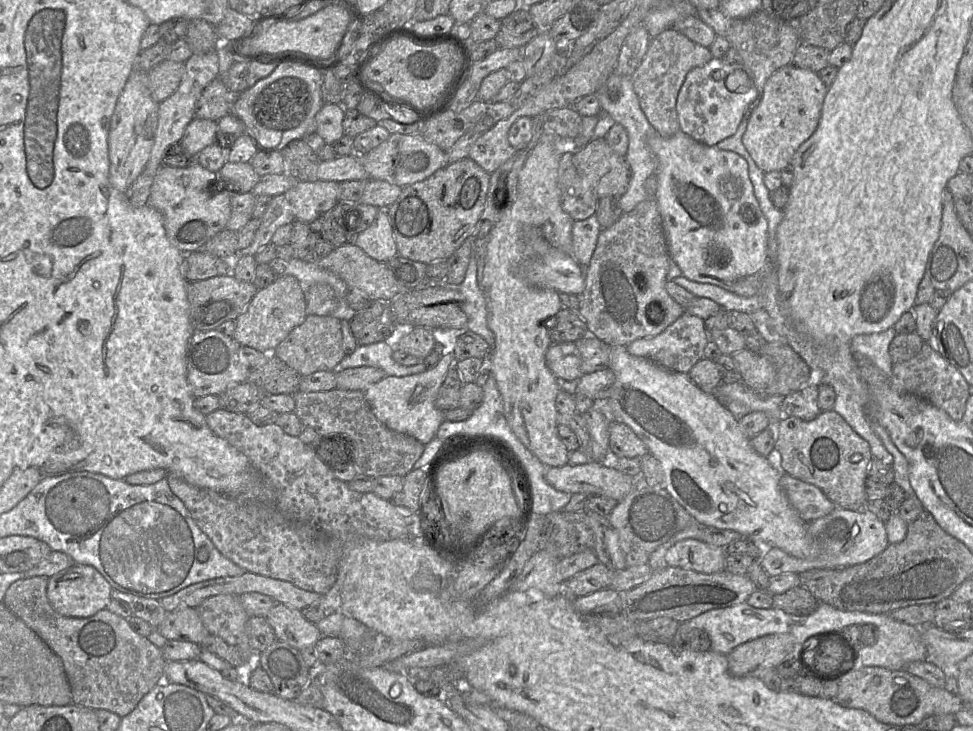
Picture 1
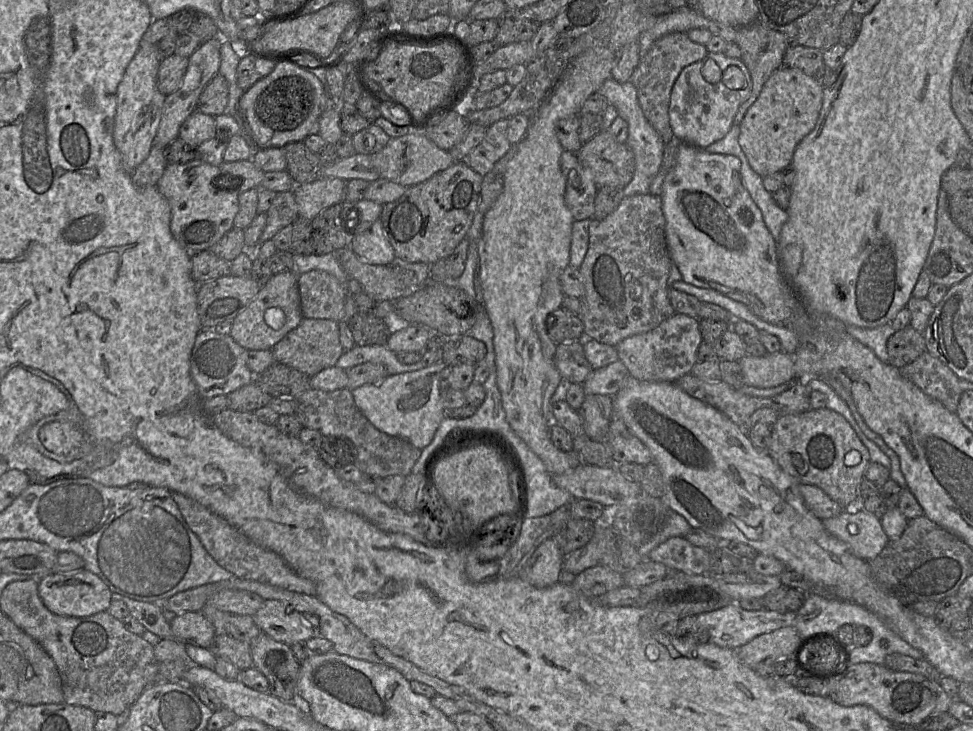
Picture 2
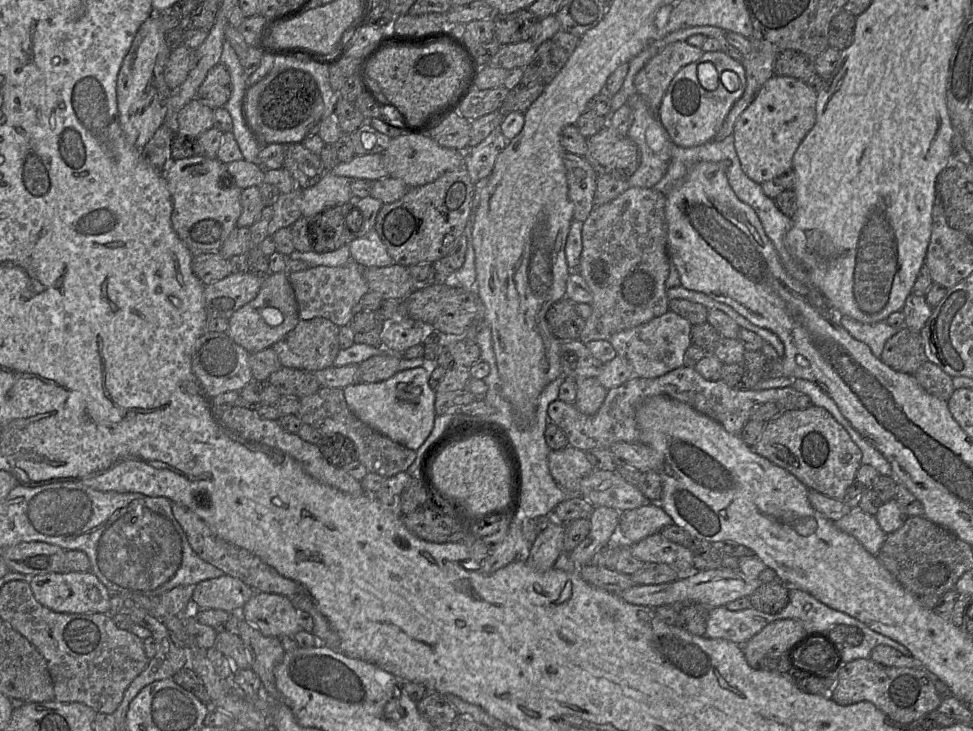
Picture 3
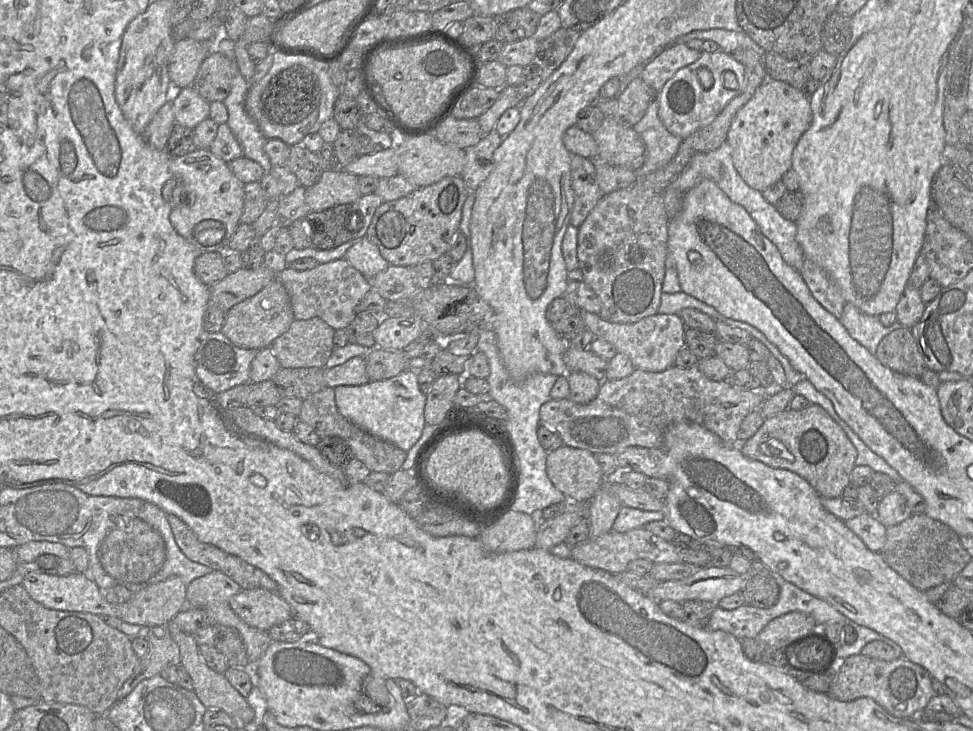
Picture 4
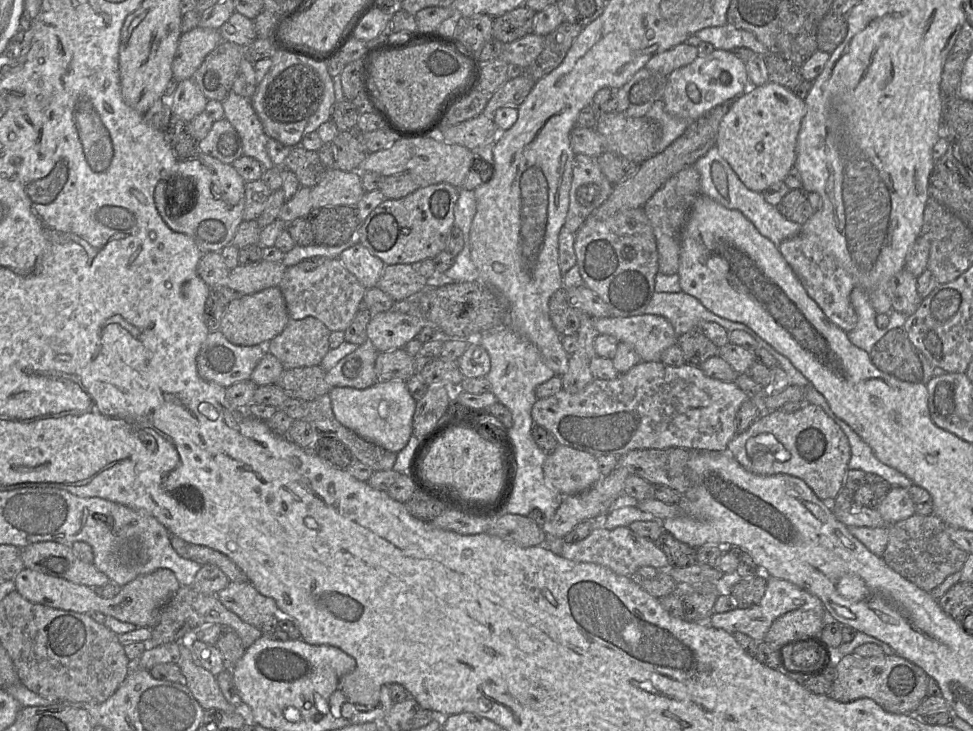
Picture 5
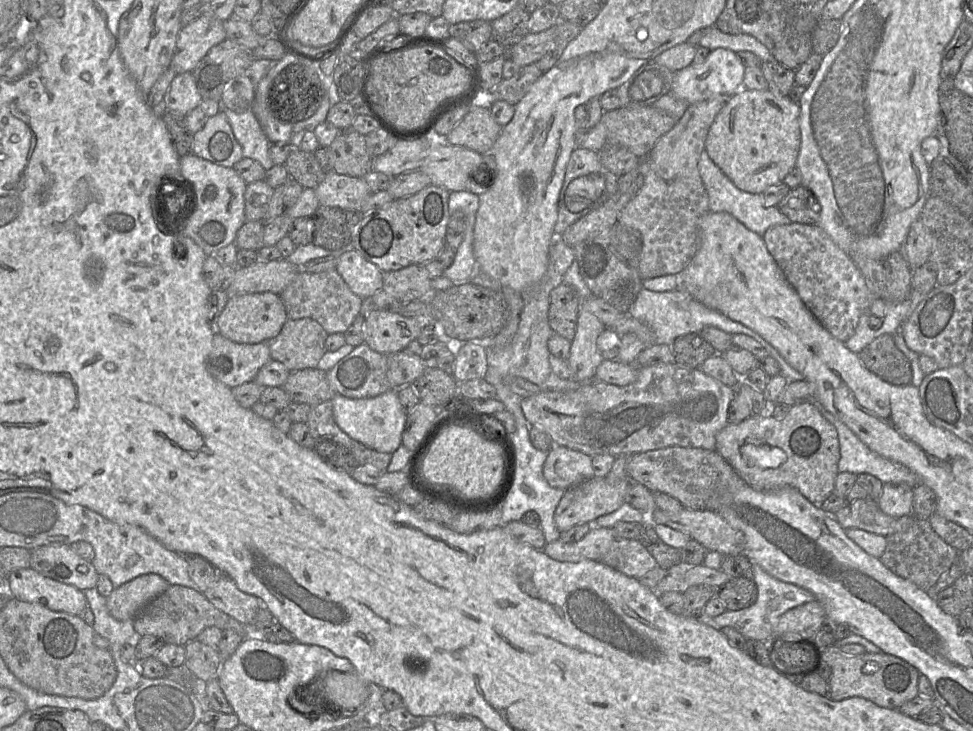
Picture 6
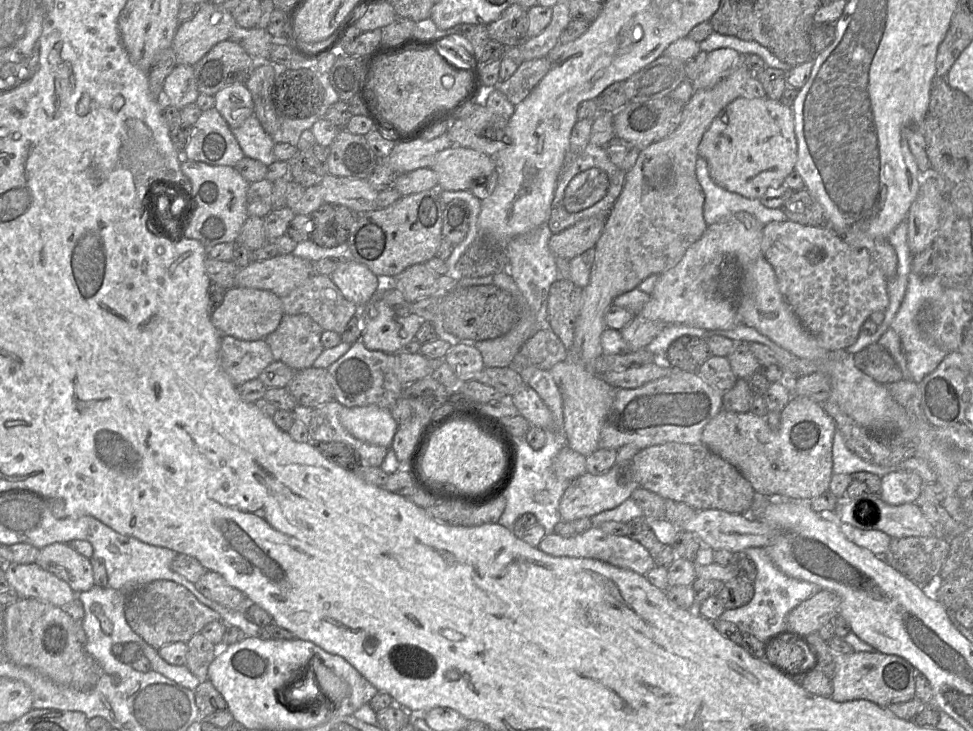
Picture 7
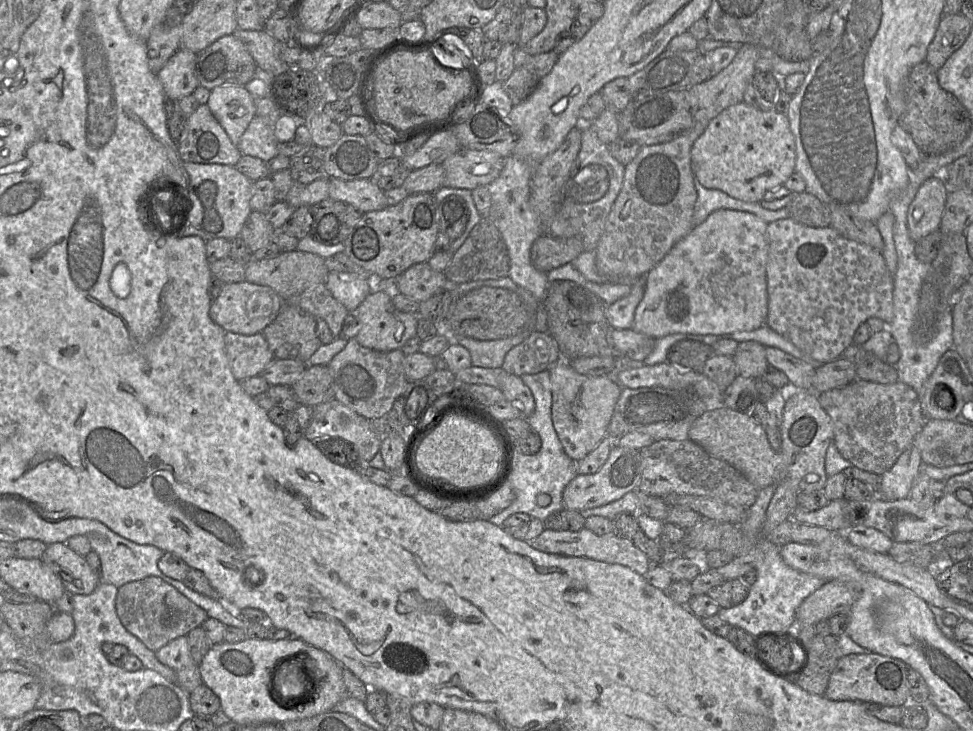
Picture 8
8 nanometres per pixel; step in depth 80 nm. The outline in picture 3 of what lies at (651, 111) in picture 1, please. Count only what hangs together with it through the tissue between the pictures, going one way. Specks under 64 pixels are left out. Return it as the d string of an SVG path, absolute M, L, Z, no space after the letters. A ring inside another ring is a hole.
M676 41L651 58L636 74L634 87L648 107L658 115L663 96L672 79L684 66L700 59L702 48Z

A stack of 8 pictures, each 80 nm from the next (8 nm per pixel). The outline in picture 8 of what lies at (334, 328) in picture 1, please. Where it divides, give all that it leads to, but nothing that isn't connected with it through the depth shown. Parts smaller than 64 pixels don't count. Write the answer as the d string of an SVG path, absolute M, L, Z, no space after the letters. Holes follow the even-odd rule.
M283 303L277 317L261 332L268 342L274 359L291 359L307 362L322 345L317 336L316 318L305 310Z

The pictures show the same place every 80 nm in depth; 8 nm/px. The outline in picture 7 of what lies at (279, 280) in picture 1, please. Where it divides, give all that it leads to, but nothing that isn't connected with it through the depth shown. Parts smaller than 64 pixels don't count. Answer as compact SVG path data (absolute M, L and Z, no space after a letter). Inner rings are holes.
M231 287L225 291L221 304L211 310L210 320L220 336L233 336L239 340L265 339L280 324L284 316L282 299L274 293L253 288Z

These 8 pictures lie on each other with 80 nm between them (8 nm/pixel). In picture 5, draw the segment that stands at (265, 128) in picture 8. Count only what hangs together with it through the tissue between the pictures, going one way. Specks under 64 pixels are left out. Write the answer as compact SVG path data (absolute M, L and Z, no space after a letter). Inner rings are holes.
M230 91L221 103L224 118L231 123L240 137L243 155L259 161L264 170L274 167L267 151L270 138L265 133L250 98L244 98Z

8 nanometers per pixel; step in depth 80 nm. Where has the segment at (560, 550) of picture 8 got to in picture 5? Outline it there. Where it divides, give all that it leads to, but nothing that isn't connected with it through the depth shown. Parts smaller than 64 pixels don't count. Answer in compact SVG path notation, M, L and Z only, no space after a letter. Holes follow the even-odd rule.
M595 527L585 539L576 543L564 543L560 556L573 562L599 564L621 576L634 578L637 570L643 566L652 566L659 571L670 567L665 553L654 541L638 536L629 527L614 529Z

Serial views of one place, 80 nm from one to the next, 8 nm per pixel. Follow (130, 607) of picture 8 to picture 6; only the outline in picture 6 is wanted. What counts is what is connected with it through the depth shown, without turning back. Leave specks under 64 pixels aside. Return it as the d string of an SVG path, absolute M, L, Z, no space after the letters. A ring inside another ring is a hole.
M170 585L133 619L134 630L141 637L151 635L162 639L165 644L182 646L211 626L222 631L231 629L240 635L245 634L246 628L244 624L215 608L203 593L181 585Z

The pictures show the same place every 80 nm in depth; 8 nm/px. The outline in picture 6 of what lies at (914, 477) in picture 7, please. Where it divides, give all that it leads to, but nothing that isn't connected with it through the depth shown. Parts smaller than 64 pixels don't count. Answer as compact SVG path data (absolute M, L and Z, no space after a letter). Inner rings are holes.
M883 485L882 494L877 500L879 508L888 516L900 518L913 512L913 488L909 485Z

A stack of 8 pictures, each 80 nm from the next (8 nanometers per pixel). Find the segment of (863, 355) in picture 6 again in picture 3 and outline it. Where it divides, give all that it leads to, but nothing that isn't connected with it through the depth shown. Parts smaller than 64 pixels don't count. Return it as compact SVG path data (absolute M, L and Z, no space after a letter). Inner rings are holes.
M899 329L885 342L880 359L895 371L913 375L926 361L920 333Z

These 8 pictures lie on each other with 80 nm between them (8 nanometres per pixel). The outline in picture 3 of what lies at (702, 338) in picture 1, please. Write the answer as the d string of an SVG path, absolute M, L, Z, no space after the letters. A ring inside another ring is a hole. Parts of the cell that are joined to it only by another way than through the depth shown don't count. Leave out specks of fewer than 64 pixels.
M669 310L646 323L613 334L608 341L627 362L633 376L657 378L685 365L685 352L692 345L692 326L687 319Z

